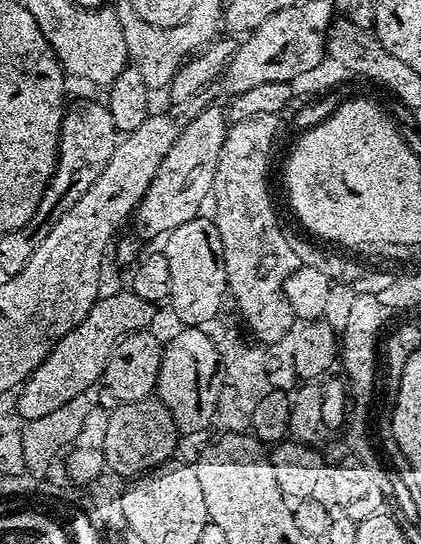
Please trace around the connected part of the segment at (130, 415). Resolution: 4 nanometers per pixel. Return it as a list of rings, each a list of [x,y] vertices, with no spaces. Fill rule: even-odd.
[[[158,399],[145,401],[125,401],[108,412],[108,427],[102,447],[106,468],[119,477],[134,479],[175,457],[175,445],[180,432],[175,428],[173,415]]]

